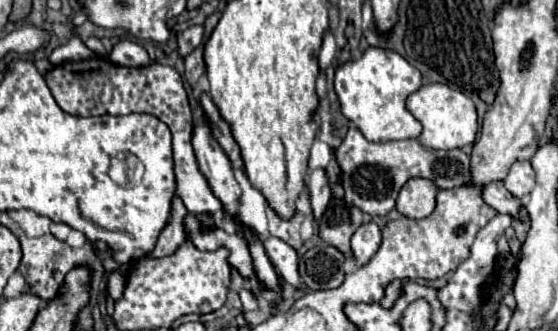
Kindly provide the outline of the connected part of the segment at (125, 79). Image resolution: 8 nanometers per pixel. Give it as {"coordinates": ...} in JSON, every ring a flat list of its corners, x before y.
{"coordinates":[[88,59,88,61,70,61,70,63,62,63,58,67,54,67,52,71,48,71,46,81,52,89,52,95,56,99,56,103,70,115,80,115,80,117,90,117,90,115,130,115,130,113,150,113,154,117,158,117,162,123,166,123,172,131,172,143,174,143,174,173,176,173,176,195,186,203,190,213,198,213,198,211,210,211,210,215,218,215,218,219,226,217,222,215,222,203,218,203,218,199,214,199,214,193,210,191,210,185,206,183,206,177,202,175,202,171,198,171,198,163,196,163,196,155,192,149,192,109,188,105,188,97,182,85,182,79,178,75,176,69,162,65,162,63,152,63,146,67,138,67,138,69,130,69,130,67,118,67,106,59]]}

